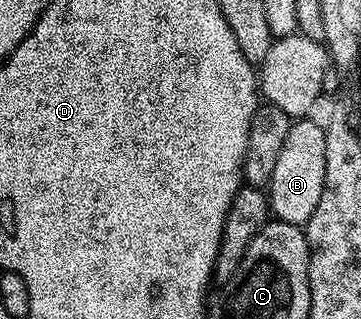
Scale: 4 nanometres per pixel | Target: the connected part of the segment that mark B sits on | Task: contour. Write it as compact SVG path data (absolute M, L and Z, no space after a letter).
M297 119L287 131L287 140L279 151L279 159L275 163L275 175L271 175L267 186L267 196L272 216L279 221L292 225L306 226L311 215L315 215L315 207L319 207L319 198L323 196L323 175L327 171L327 139L324 128L310 119Z

